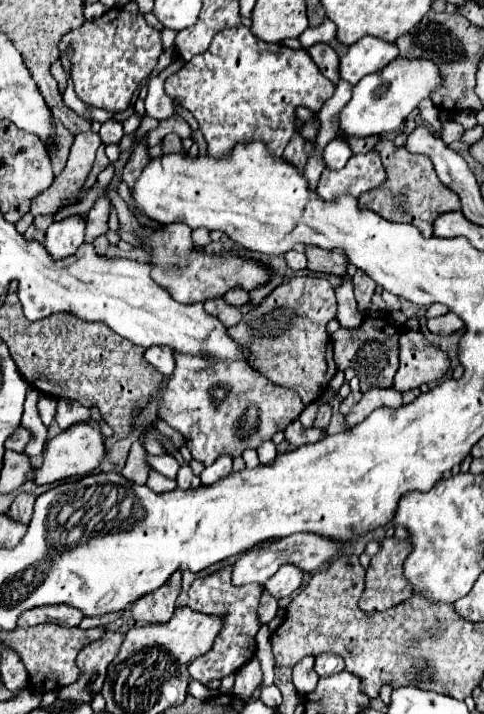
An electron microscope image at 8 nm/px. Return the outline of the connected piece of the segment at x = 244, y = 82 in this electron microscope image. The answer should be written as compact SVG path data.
M244 25L218 31L206 53L196 55L178 73L170 75L164 83L164 89L180 107L194 115L208 143L208 151L214 157L222 157L234 147L234 143L248 143L250 139L264 141L276 157L282 157L282 151L288 145L290 137L298 133L298 129L294 127L294 109L302 105L310 111L320 111L324 101L334 93L334 85L320 73L308 51L294 51L286 45L268 45L256 39Z

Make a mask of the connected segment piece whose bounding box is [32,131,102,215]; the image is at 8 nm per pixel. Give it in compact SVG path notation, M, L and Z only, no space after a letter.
M80 133L74 139L74 145L68 155L68 163L54 179L54 185L46 189L38 199L32 201L32 215L56 215L64 207L74 205L84 191L86 177L92 169L96 149L102 145L98 133Z

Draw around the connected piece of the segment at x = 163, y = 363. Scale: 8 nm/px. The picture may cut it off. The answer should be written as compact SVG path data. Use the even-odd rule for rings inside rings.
M150 347L148 351L144 351L144 359L150 361L150 365L154 365L164 377L168 377L174 371L172 349L168 347Z

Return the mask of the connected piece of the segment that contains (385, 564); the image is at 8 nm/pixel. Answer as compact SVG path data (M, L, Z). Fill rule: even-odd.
M386 537L380 545L380 551L372 557L370 567L366 569L366 587L360 599L360 609L370 613L370 611L386 611L402 601L406 601L412 591L410 591L410 583L404 577L402 565L406 555L410 555L410 541L398 541L394 537Z

